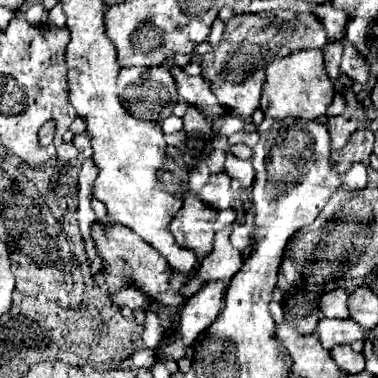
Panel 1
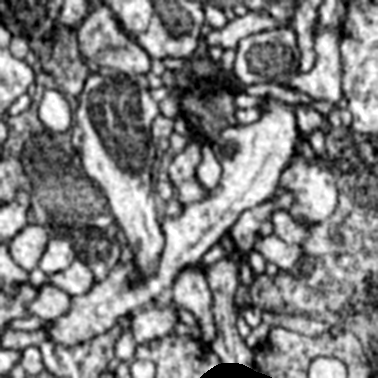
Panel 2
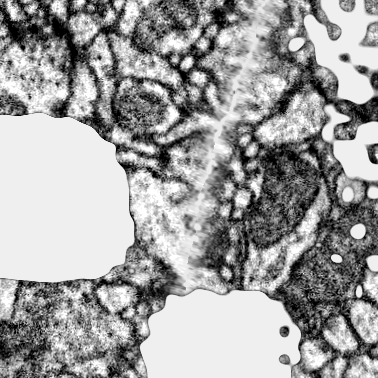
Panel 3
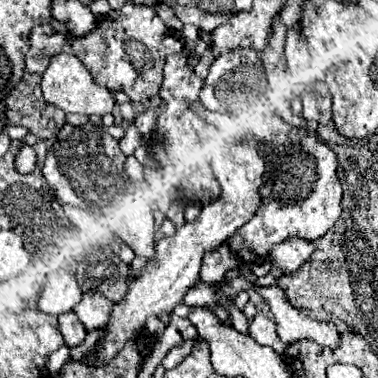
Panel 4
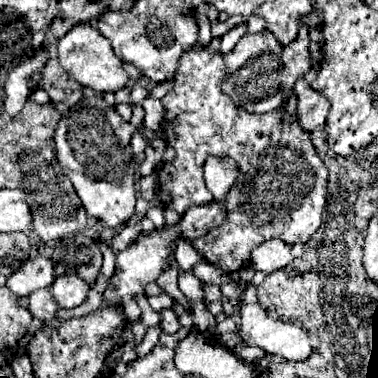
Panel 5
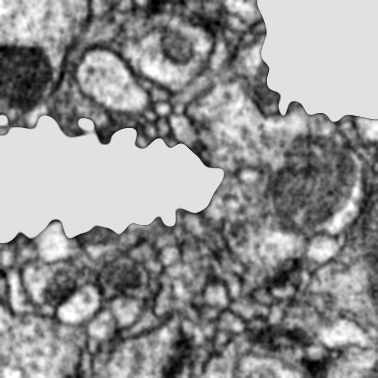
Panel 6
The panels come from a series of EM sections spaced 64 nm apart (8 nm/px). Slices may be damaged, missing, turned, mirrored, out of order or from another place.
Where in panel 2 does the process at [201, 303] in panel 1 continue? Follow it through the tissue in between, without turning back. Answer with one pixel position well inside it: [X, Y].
[192, 290]

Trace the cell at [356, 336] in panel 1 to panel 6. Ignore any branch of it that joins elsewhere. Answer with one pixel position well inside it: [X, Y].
[127, 311]

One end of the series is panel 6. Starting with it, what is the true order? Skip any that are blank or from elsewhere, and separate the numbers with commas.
6, 5, 4, 3, 2, 1

